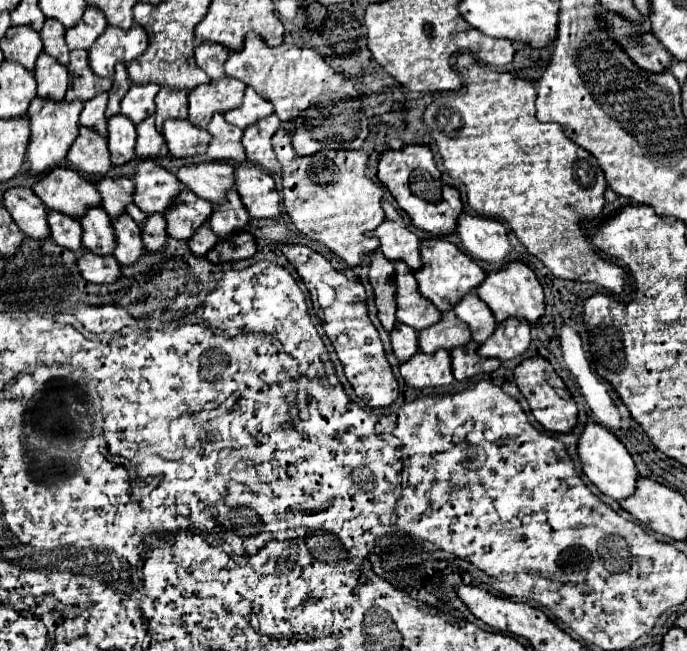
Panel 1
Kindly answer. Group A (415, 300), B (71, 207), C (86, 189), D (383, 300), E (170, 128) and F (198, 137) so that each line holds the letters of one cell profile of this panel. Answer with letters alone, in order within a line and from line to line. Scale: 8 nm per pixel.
A
B C
D
E F

